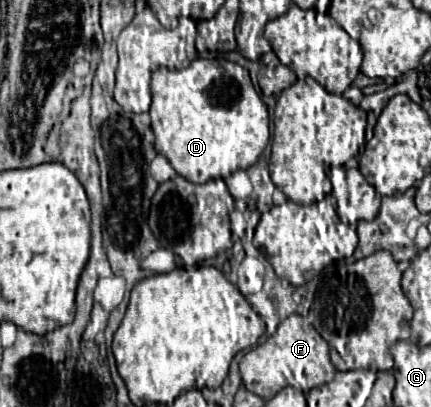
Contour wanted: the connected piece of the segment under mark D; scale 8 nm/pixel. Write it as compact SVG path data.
M224 58L218 60L194 60L184 70L168 70L158 68L151 77L152 102L150 118L152 130L156 134L154 148L158 154L166 156L172 168L190 182L204 184L212 178L228 178L236 170L246 170L248 166L256 164L264 148L270 140L270 118L268 108L254 90L248 70L242 70L238 64L228 62Z

